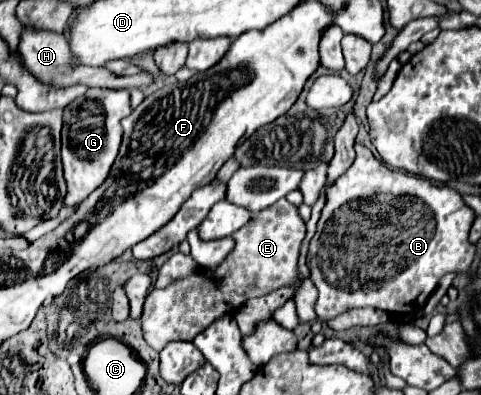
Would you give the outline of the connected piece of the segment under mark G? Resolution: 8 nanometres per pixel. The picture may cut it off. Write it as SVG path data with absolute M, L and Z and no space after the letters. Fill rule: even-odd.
M88 88L88 92L64 108L64 126L62 126L62 164L64 164L64 178L68 182L66 206L78 206L92 190L96 190L112 162L116 160L120 140L122 140L122 126L120 120L132 112L130 108L130 90L108 90L108 88Z

